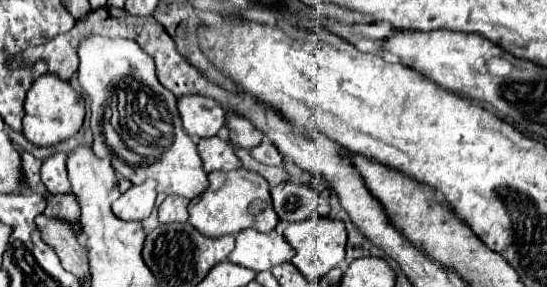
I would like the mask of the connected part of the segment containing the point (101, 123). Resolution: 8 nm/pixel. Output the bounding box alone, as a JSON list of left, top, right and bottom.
[77,35,209,199]

